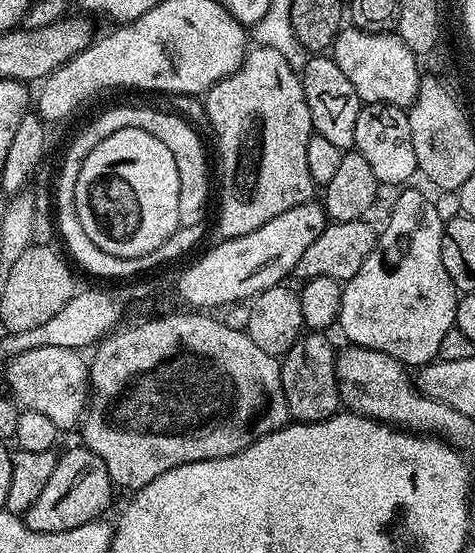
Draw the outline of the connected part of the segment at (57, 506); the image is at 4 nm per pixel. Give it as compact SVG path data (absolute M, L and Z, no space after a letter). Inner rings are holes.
M77 444L73 450L57 457L56 467L42 491L42 496L38 496L34 504L30 504L22 519L34 532L67 532L99 519L103 510L112 502L112 490L114 491L114 483L110 472L106 470L106 464L102 462L102 456L83 444Z

